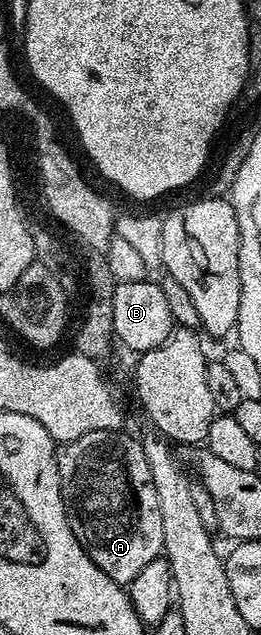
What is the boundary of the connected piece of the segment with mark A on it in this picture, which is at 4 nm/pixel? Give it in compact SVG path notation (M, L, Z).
M122 430L94 431L58 448L55 460L63 504L87 555L117 584L129 585L163 552L161 501L140 440Z

